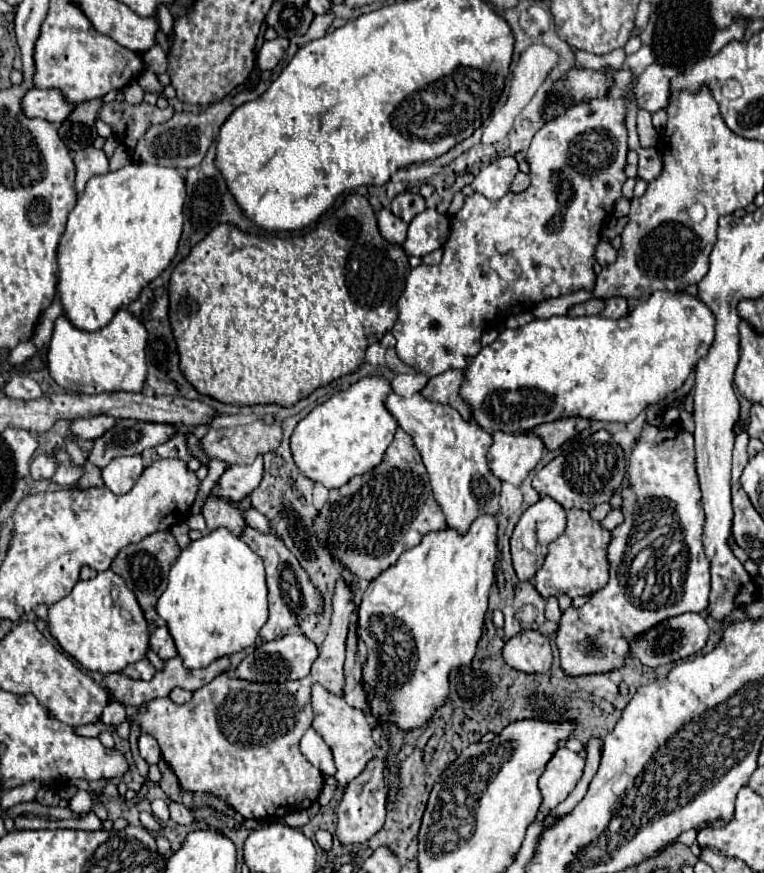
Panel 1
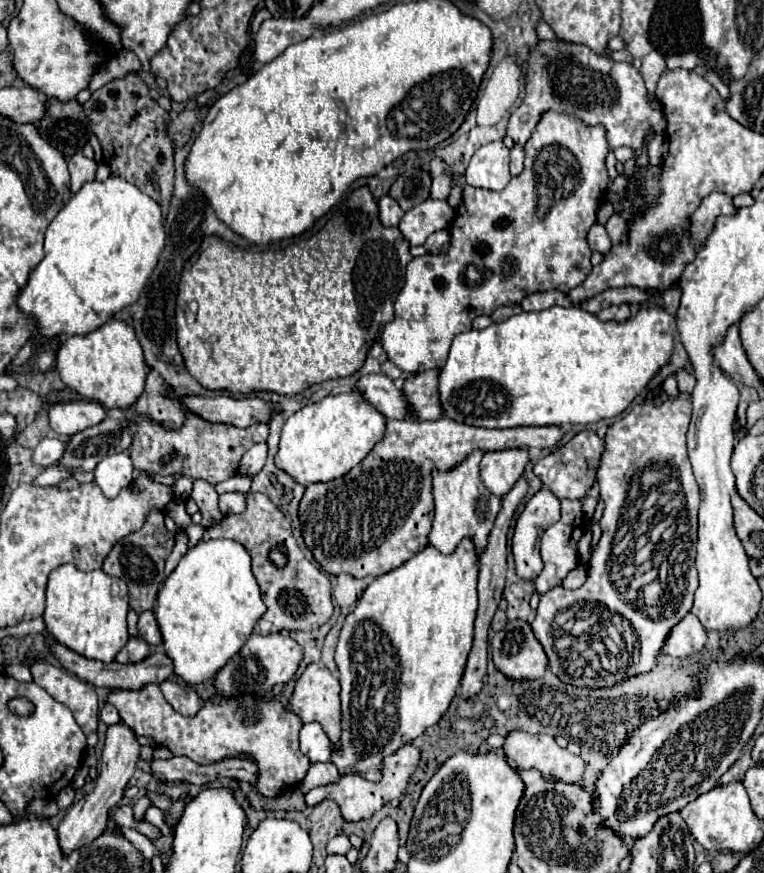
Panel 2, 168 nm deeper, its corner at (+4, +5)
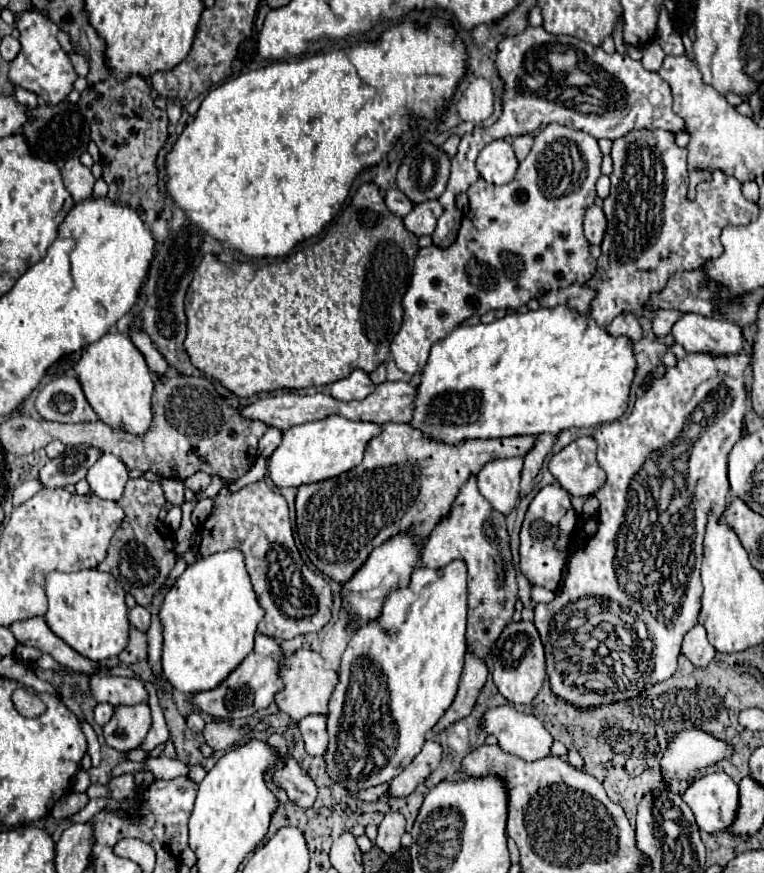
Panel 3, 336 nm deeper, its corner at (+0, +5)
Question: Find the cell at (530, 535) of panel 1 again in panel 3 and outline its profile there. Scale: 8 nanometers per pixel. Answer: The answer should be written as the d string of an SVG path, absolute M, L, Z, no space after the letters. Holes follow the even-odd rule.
M552 483L538 491L538 495L532 499L532 503L526 511L522 531L520 531L520 571L532 585L540 585L540 587L552 589L552 591L558 591L558 587L560 587L560 581L564 575L564 565L568 561L568 551L556 549L556 537L560 535L558 523L570 507L572 507L570 493L566 489L562 489L558 483Z

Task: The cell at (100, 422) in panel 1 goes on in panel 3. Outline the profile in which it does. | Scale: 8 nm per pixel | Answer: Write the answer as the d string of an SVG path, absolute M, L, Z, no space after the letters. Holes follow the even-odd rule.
M66 375L52 379L40 389L36 397L36 411L46 421L58 421L58 423L98 421L76 377L66 377Z

